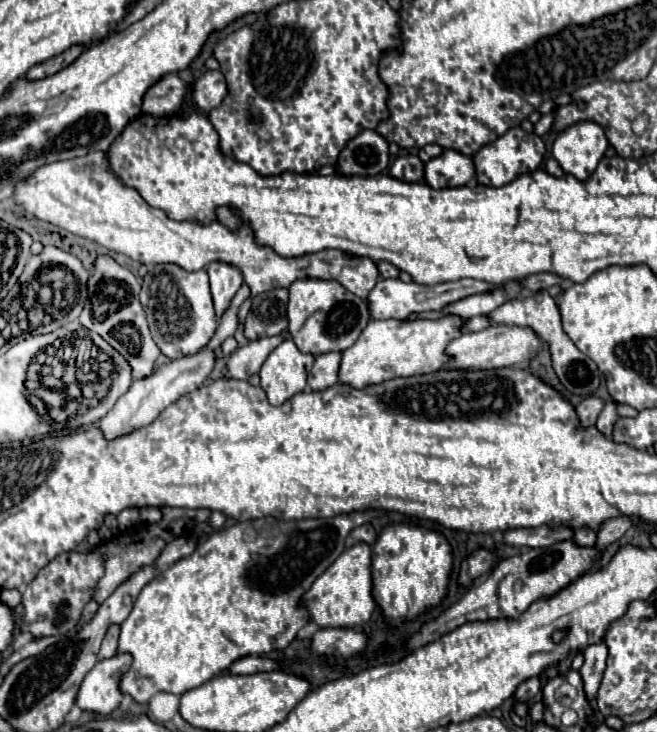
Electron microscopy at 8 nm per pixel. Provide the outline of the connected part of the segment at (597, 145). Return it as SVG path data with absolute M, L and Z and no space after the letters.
M578 122L560 132L552 146L552 156L566 174L588 180L608 148L604 130L594 122Z

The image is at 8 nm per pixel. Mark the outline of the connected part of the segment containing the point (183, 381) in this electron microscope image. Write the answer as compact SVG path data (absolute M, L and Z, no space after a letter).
M242 284L240 290L234 296L230 308L224 312L222 320L218 322L218 330L214 334L214 340L210 340L210 344L198 356L186 356L182 360L172 360L166 366L158 368L154 372L154 376L148 376L146 380L134 380L134 384L130 386L130 390L124 396L120 396L120 400L116 402L116 406L98 422L98 428L100 428L102 436L106 440L116 440L116 438L128 436L128 434L132 434L132 432L136 432L140 428L146 428L146 426L150 426L160 416L160 412L164 412L170 404L174 404L180 396L184 396L184 394L200 388L202 382L210 376L210 372L214 368L214 354L212 354L212 350L216 346L220 346L228 336L232 336L236 332L236 326L238 326L238 316L236 314L238 314L240 304L248 296L250 296L250 288L248 288L248 284Z

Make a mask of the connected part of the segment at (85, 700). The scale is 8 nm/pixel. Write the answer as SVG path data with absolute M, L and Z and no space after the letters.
M116 654L110 660L96 662L80 684L76 696L80 710L110 716L120 706L122 694L118 692L118 680L126 668L130 668L130 656L126 654Z

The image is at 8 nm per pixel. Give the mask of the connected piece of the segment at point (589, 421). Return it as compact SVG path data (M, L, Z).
M590 396L590 398L582 400L582 402L578 404L578 408L576 408L578 426L580 426L580 428L590 428L590 426L594 426L594 422L596 422L602 406L604 406L604 402L602 402L600 398L596 398L596 396Z

